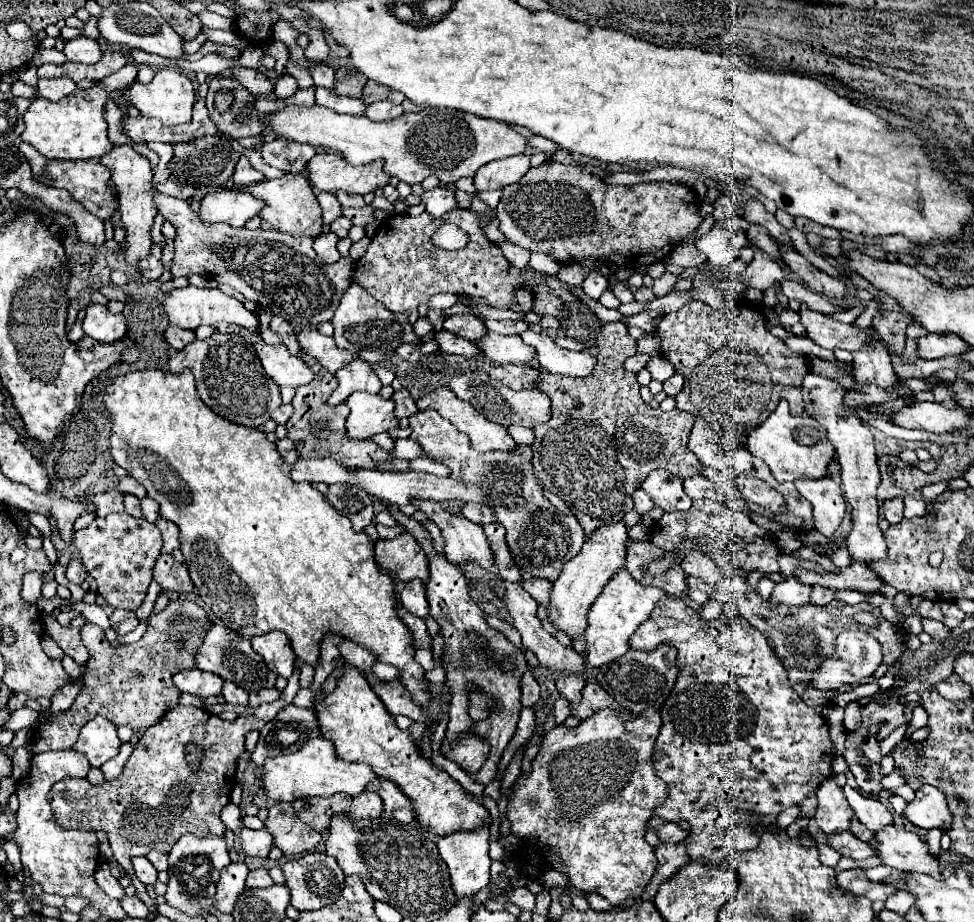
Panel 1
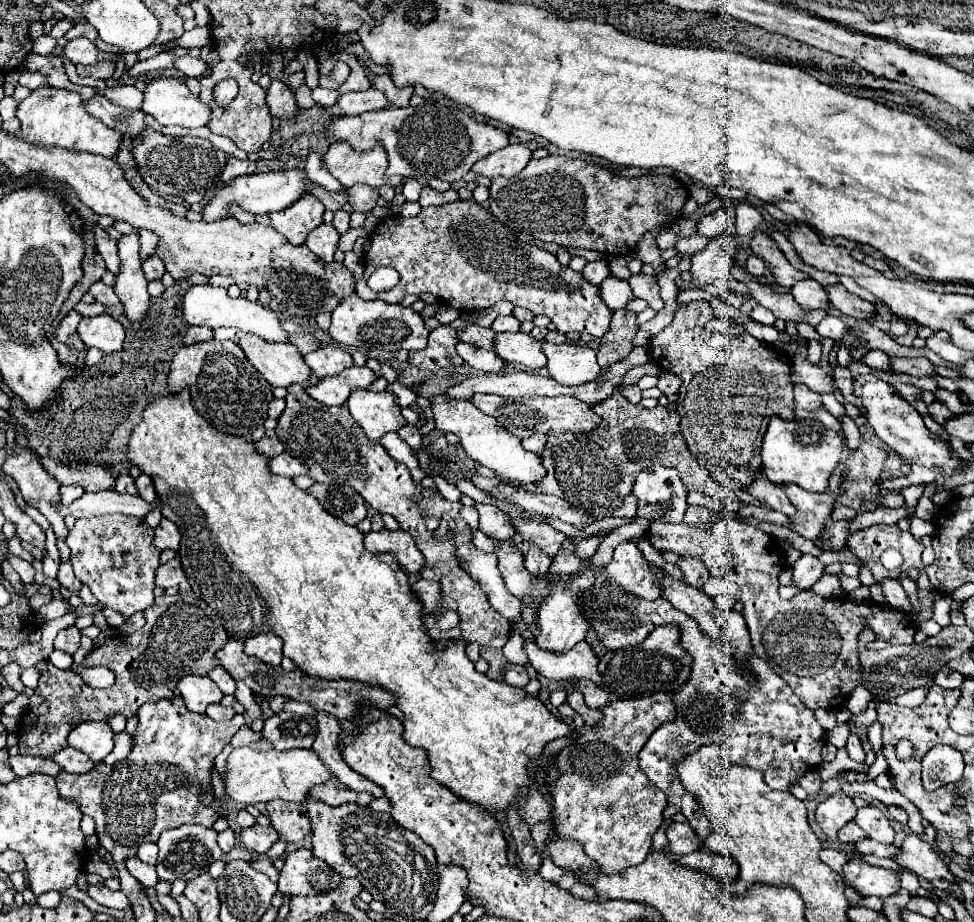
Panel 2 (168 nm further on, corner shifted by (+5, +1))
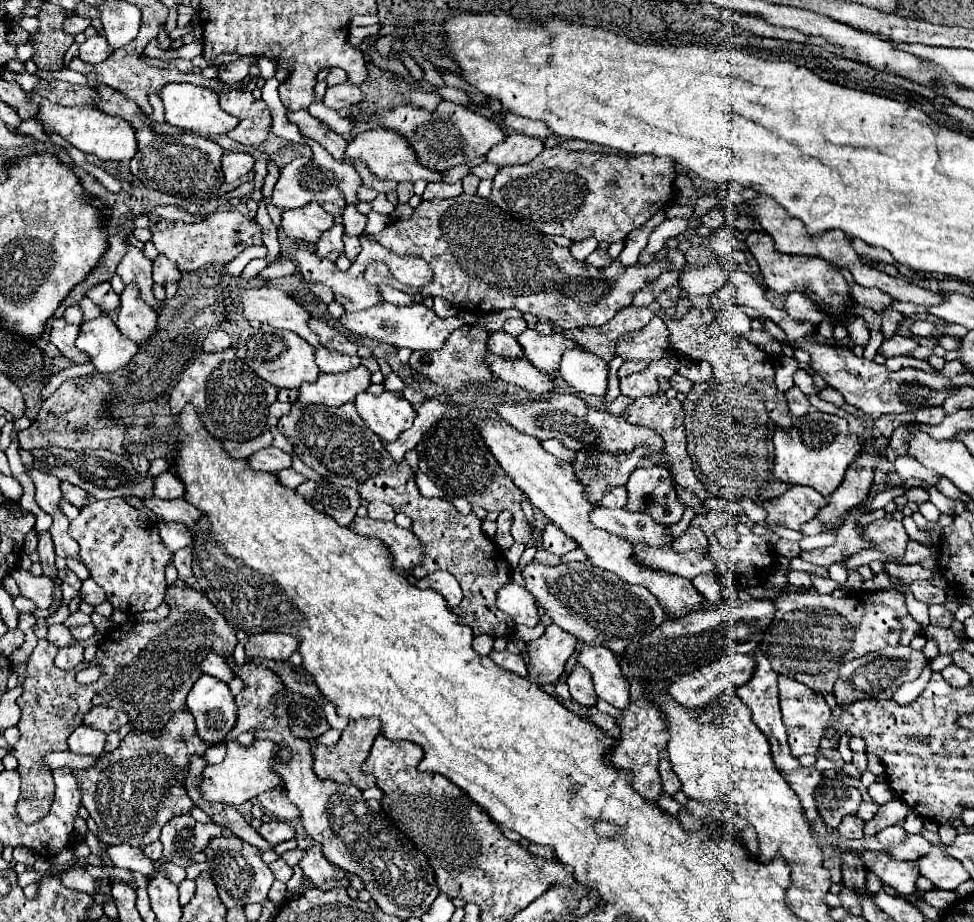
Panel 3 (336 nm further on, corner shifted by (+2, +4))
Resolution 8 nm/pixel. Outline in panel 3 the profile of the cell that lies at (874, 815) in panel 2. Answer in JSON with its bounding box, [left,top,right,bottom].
[876,826,906,848]

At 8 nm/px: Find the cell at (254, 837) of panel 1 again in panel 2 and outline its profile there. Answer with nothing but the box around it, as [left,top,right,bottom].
[239,825,277,855]

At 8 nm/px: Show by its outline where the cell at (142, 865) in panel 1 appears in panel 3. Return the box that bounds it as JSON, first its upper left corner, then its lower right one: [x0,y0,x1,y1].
[106,844,156,876]

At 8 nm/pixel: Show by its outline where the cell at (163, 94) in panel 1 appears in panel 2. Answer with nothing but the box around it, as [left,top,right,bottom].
[141,77,211,127]

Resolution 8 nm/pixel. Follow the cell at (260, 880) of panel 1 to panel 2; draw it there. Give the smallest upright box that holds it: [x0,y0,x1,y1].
[251,855,279,881]

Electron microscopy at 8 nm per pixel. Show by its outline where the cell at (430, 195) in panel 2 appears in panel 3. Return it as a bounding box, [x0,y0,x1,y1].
[422,182,462,200]

